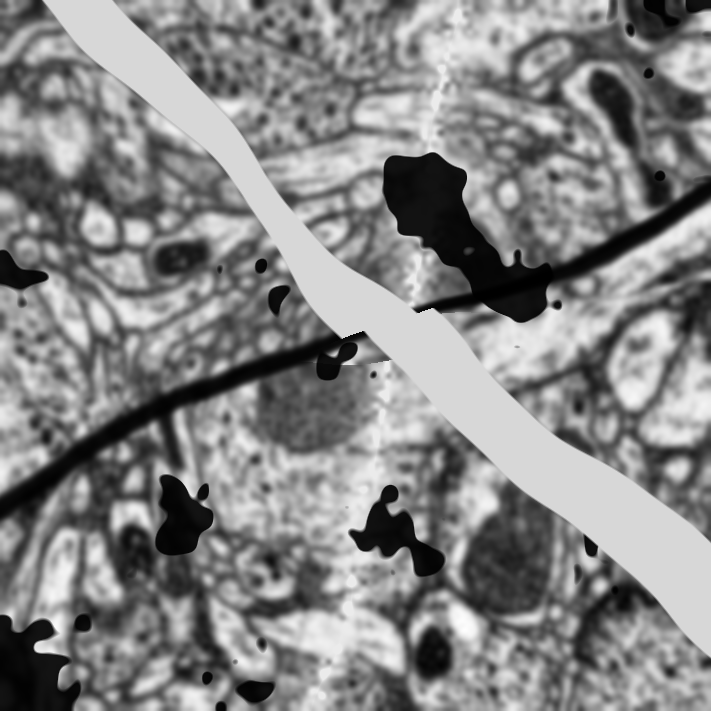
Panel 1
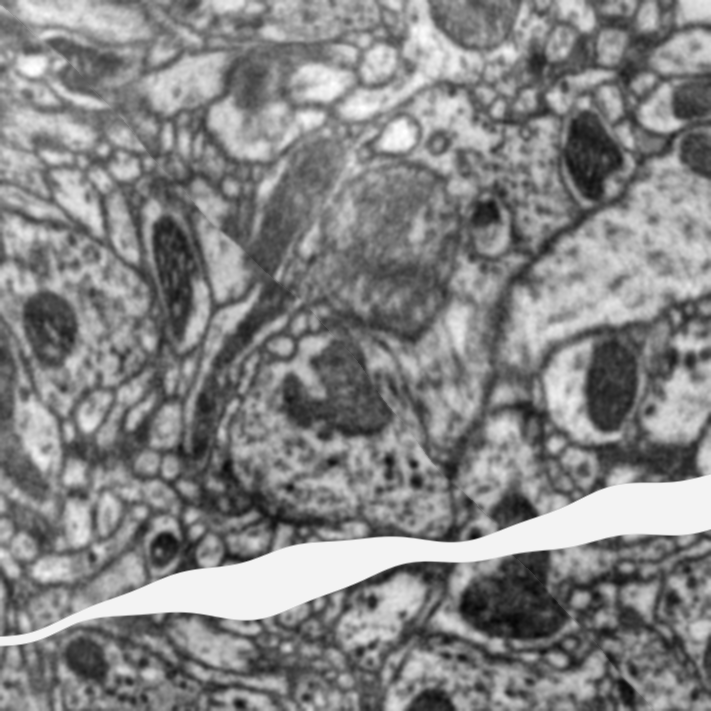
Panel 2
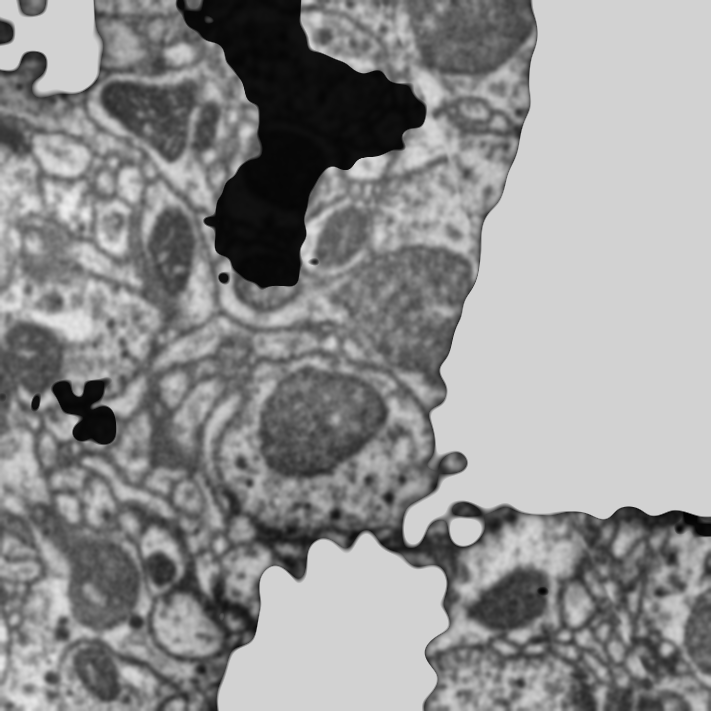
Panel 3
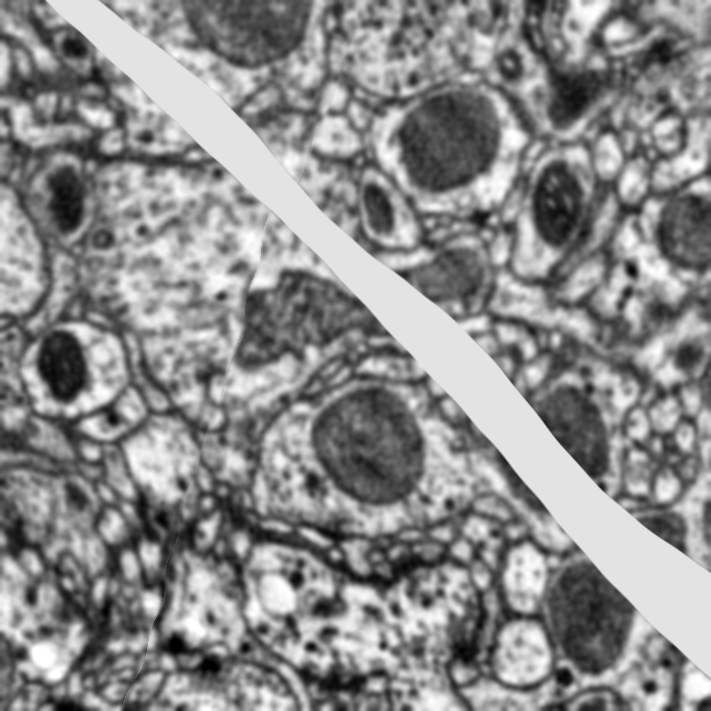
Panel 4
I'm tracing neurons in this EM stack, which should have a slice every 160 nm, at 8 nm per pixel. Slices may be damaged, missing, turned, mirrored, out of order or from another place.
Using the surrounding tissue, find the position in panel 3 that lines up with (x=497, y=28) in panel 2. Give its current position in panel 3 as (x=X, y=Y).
(x=499, y=40)

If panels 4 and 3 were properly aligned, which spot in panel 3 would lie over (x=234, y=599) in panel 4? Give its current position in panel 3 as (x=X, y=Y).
(x=471, y=593)

